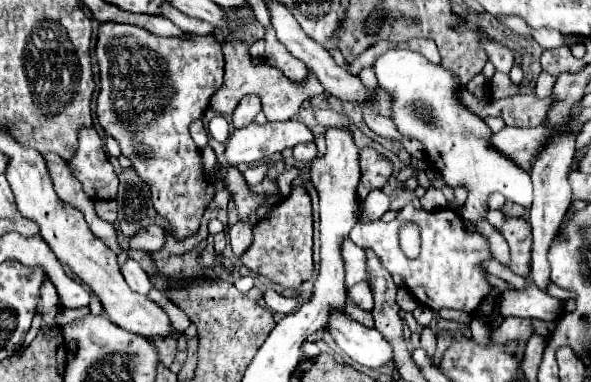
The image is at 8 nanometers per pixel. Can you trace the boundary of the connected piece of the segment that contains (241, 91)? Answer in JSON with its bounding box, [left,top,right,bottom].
[209,38,323,122]

